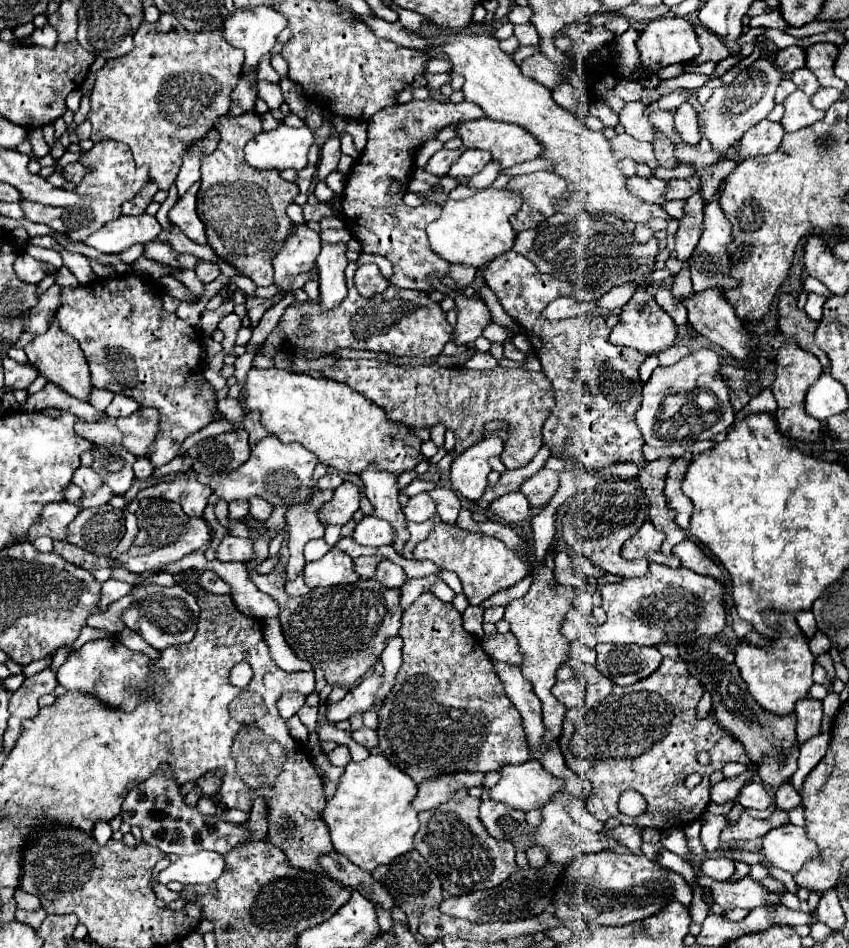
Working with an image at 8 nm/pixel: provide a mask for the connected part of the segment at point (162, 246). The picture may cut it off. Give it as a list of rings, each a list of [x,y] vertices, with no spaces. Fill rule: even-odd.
[[[160,241],[148,243],[148,245],[146,245],[146,251],[144,251],[144,257],[146,257],[146,259],[152,259],[152,261],[158,261],[158,263],[166,263],[166,265],[178,267],[178,263],[176,263],[176,253],[172,251],[172,247],[166,245],[166,243],[160,243]]]

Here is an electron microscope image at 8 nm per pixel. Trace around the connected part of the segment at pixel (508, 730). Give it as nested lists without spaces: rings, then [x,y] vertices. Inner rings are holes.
[[[422,593],[402,617],[400,637],[404,641],[404,663],[396,675],[396,685],[390,691],[380,717],[378,737],[380,749],[386,759],[400,771],[410,775],[414,783],[442,773],[458,771],[498,771],[506,763],[524,763],[530,759],[526,733],[522,727],[520,711],[504,693],[504,685],[498,679],[492,659],[480,647],[480,641],[466,635],[462,627],[462,615],[452,603],[440,601],[434,593]]]

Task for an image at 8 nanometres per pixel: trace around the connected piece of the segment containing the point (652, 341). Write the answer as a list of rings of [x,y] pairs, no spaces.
[[[634,291],[618,317],[620,319],[610,333],[610,343],[614,345],[634,347],[642,353],[656,353],[668,349],[676,339],[676,323],[670,319],[670,315],[666,315],[666,311],[662,311],[662,307],[658,307],[658,303],[654,303],[654,297],[648,291]]]

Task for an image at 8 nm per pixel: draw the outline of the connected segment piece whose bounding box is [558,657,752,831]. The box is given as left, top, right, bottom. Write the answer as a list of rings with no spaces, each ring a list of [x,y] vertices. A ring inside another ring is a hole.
[[[678,657],[662,659],[654,675],[628,687],[610,683],[610,679],[600,675],[594,665],[586,663],[576,667],[576,677],[584,681],[586,699],[580,707],[566,711],[562,737],[558,743],[566,763],[574,771],[586,763],[586,779],[592,783],[592,793],[586,799],[586,807],[598,821],[616,817],[626,825],[636,825],[642,829],[682,829],[686,825],[678,823],[696,821],[706,811],[710,803],[708,777],[712,771],[722,769],[728,761],[744,765],[752,763],[744,751],[744,745],[722,729],[712,715],[702,721],[696,719],[696,703],[704,689],[698,679],[688,673],[686,663]],[[700,751],[712,753],[708,767],[702,767],[696,761]],[[694,771],[702,775],[702,783],[694,789],[686,789],[684,779]],[[626,789],[638,791],[648,801],[648,809],[642,815],[626,817],[618,811],[618,797]]]

